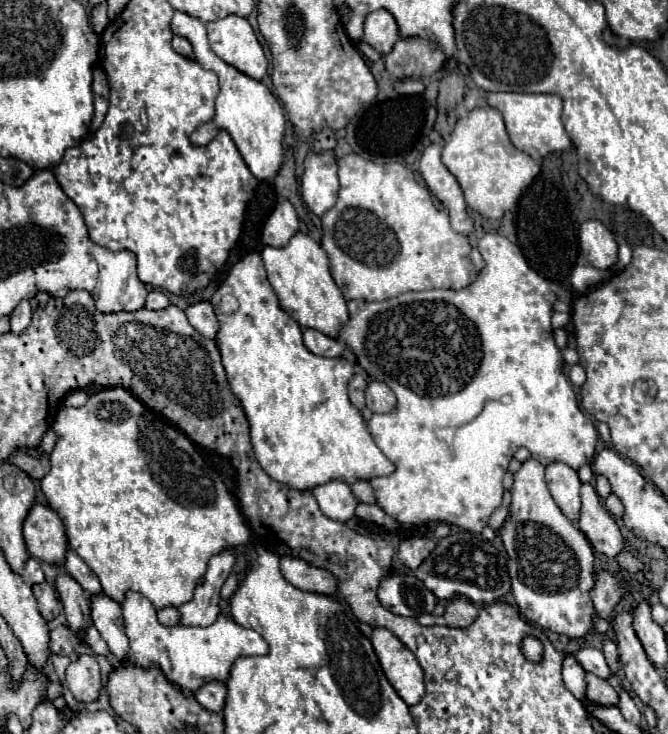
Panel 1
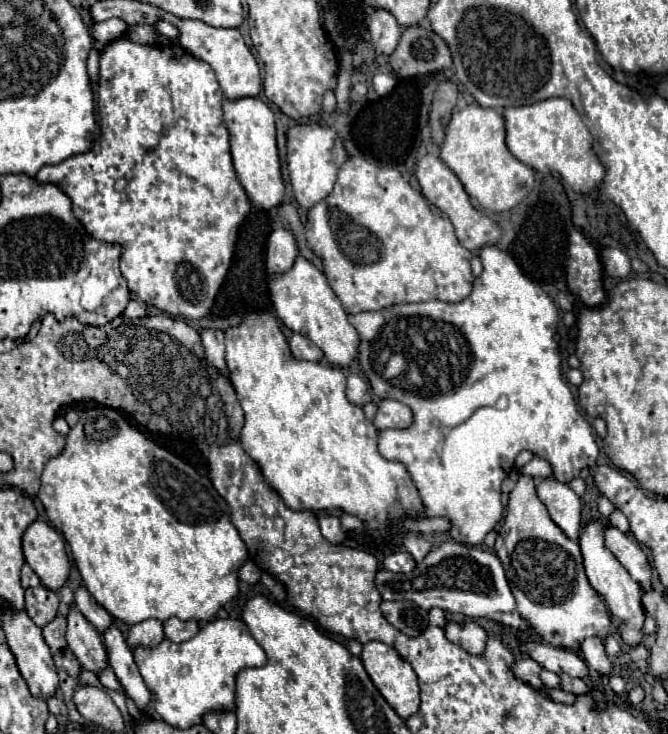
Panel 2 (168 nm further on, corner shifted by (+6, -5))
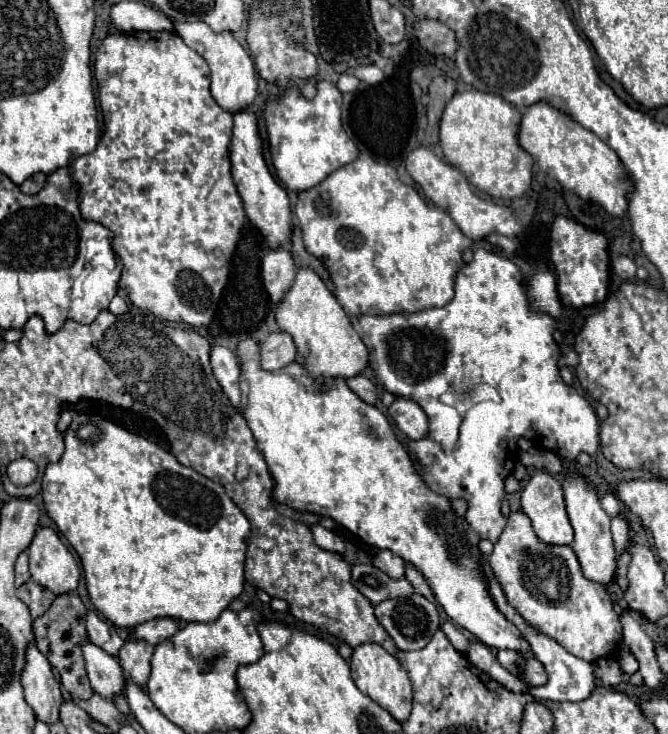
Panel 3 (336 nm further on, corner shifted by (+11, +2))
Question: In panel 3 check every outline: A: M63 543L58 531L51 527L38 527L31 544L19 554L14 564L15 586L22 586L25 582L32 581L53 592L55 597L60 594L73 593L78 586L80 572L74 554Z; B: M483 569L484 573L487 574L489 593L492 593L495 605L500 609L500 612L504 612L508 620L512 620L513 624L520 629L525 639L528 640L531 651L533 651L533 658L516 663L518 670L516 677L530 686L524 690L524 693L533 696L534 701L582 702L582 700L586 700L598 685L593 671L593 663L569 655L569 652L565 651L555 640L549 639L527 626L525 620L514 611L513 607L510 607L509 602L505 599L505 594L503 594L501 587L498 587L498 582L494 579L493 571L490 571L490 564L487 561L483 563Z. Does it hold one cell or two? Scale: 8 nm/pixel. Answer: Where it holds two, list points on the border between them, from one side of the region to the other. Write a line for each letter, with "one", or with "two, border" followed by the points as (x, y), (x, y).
A: two, border (26, 550), (27, 565), (30, 580)
B: two, border (534, 656), (545, 672), (545, 682), (530, 686)

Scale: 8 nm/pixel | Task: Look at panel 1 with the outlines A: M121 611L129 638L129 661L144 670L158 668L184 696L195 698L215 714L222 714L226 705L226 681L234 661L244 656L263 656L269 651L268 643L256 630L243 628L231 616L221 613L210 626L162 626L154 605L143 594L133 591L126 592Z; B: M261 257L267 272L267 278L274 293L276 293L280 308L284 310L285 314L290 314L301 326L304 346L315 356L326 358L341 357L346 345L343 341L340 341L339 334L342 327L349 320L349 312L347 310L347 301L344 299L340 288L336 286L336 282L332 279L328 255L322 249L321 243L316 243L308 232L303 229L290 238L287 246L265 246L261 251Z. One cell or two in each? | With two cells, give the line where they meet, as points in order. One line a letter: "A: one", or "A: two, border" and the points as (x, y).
A: two, border (225, 683), (219, 680), (206, 682), (195, 692), (195, 697)
B: two, border (302, 330), (304, 328), (318, 329), (338, 339)

